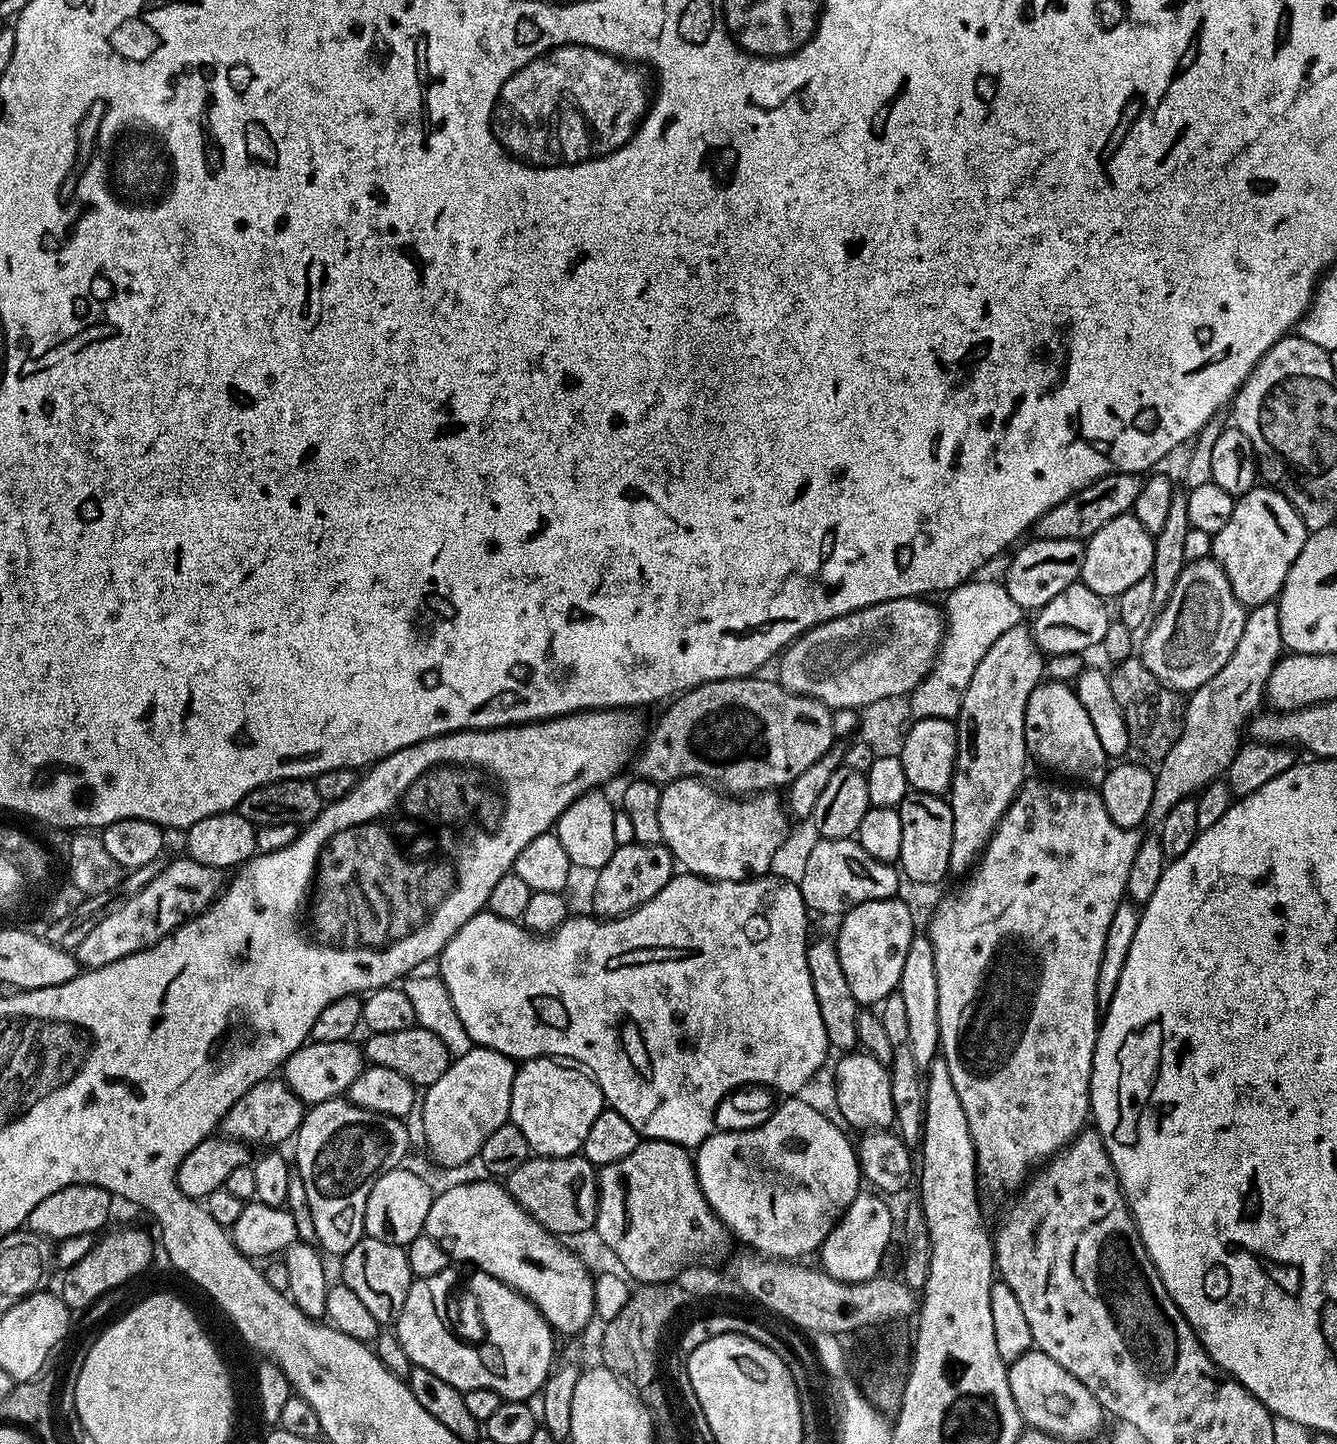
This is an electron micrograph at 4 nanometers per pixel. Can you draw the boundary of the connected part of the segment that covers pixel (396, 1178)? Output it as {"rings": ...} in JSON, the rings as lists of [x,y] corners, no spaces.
{"rings":[[[401,1166],[382,1174],[378,1182],[374,1182],[374,1190],[370,1190],[370,1198],[366,1198],[366,1218],[364,1219],[364,1235],[378,1238],[378,1242],[390,1242],[407,1246],[411,1240],[418,1238],[424,1232],[426,1214],[430,1214],[430,1206],[434,1192],[428,1189],[428,1184],[416,1172],[411,1172],[408,1166]]]}

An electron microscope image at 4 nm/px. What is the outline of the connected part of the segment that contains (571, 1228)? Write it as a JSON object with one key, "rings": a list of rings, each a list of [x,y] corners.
{"rings":[[[582,1154],[575,1156],[531,1156],[511,1172],[504,1182],[508,1193],[551,1234],[565,1238],[595,1229],[599,1177],[595,1165]]]}

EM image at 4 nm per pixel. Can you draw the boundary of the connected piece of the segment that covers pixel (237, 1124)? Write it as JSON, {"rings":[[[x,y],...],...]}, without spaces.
{"rings":[[[269,1078],[250,1086],[250,1090],[246,1090],[246,1094],[242,1094],[242,1098],[238,1098],[238,1102],[234,1102],[234,1106],[230,1106],[230,1110],[226,1110],[226,1114],[220,1119],[219,1131],[227,1139],[238,1140],[249,1146],[255,1146],[255,1144],[280,1146],[283,1140],[291,1141],[295,1137],[301,1122],[304,1121],[305,1111],[306,1105],[288,1089],[288,1085],[284,1083],[283,1079]]]}

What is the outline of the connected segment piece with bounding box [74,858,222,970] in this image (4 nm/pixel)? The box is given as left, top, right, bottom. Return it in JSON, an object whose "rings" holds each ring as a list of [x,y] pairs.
{"rings":[[[187,858],[169,863],[138,894],[123,901],[86,938],[74,949],[76,961],[81,969],[110,966],[110,962],[118,962],[130,954],[138,954],[147,948],[153,948],[162,938],[166,938],[185,920],[200,915],[222,891],[221,873],[210,866],[202,866],[202,862],[194,862]]]}

